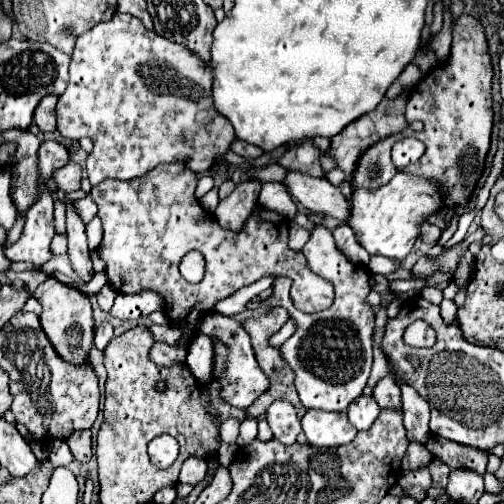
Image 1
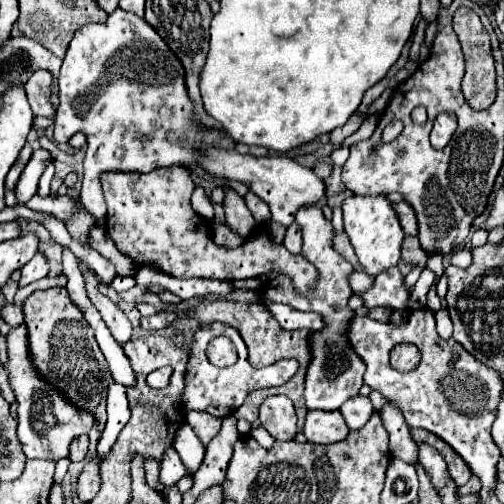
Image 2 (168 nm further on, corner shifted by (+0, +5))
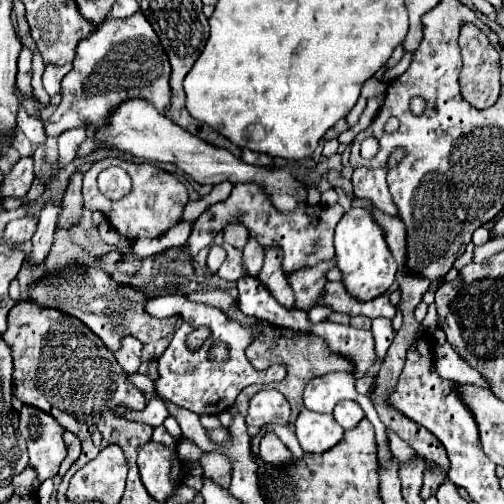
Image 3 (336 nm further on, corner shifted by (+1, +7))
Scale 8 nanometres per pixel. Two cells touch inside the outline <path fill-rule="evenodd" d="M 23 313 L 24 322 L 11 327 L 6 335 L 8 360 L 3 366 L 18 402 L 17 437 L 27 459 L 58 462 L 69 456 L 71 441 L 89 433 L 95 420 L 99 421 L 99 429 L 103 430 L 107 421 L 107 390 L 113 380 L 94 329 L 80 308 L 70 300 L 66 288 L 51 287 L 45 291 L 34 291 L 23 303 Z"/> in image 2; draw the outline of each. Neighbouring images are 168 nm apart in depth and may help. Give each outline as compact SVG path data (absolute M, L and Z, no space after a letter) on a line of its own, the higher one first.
M51 287L34 291L23 303L23 313L35 367L67 399L92 413L99 421L99 429L103 430L107 421L107 390L113 380L94 329L70 300L68 290Z
M25 322L17 327L11 327L6 335L6 341L8 342L8 360L3 368L8 373L8 383L18 402L17 437L22 451L26 454L27 459L51 459L53 462L58 462L69 456L69 446L73 439L90 432L95 424L95 417L85 408L78 407L77 404L67 399L66 395L63 395L57 387L46 380L45 376L41 375L41 372L35 367L33 356L30 353L29 330Z

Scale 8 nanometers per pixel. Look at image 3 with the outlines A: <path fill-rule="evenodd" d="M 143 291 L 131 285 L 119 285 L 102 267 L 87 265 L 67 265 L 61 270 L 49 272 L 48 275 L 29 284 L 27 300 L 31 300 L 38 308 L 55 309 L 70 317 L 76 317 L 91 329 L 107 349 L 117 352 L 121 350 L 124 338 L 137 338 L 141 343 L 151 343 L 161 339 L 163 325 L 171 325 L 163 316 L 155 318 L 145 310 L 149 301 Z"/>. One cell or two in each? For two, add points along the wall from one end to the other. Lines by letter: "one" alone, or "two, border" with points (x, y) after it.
A: one

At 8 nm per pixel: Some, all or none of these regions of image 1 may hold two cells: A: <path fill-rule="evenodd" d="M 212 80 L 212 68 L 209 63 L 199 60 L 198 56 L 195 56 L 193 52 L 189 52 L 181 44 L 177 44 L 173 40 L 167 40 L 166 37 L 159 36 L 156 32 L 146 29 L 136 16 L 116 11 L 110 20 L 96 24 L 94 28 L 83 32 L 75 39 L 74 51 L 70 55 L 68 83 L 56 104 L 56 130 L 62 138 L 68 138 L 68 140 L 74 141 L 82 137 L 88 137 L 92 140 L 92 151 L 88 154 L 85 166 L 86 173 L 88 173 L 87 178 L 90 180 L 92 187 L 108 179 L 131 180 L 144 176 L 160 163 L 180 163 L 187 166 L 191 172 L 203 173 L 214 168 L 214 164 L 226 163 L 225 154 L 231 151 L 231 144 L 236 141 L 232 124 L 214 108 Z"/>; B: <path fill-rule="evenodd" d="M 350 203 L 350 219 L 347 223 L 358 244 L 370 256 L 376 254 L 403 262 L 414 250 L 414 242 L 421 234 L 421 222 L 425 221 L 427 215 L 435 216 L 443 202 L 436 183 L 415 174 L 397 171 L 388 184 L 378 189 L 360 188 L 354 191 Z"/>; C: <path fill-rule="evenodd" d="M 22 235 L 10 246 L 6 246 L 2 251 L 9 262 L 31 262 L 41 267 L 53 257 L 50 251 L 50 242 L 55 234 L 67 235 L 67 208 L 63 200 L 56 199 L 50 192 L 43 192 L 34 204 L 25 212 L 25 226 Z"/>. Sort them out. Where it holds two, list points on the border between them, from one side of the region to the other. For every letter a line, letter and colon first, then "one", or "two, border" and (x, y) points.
A: one
B: one
C: two, border (55, 200), (52, 212), (55, 233)

